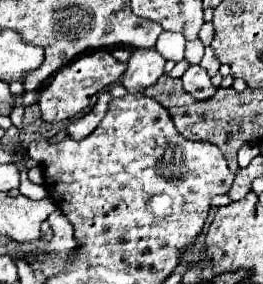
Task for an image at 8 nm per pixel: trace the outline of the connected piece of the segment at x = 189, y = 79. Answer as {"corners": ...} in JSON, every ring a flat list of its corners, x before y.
{"corners":[[192,65,184,75,184,89,194,97,194,99,210,99,216,93,216,87,210,81,210,75,200,67]]}

